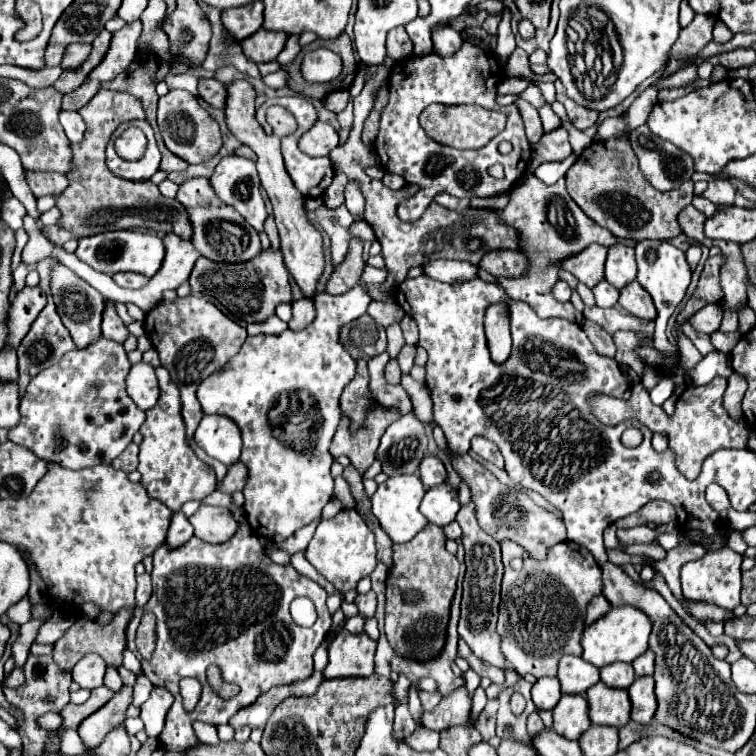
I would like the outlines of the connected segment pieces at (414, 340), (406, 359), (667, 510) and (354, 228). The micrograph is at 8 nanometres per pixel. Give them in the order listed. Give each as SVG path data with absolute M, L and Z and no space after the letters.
M405 314L403 320L401 320L400 322L400 326L406 344L417 345L419 339L419 332L415 321L408 314Z
M403 346L403 350L397 356L403 374L409 374L409 370L413 368L413 358L415 358L415 346Z
M653 500L649 504L645 504L637 514L631 514L627 518L621 518L615 522L617 528L631 528L631 526L639 526L639 524L667 524L671 520L675 520L677 512L675 506L671 506L665 500Z
M363 219L354 221L349 229L352 238L361 238L365 241L373 242L375 240L375 233L371 226Z

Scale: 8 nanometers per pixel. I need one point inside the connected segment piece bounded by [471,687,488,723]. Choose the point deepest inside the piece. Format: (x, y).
(479, 700)

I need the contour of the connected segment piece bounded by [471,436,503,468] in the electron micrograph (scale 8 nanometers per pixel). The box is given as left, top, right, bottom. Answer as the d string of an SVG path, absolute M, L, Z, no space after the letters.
M475 436L475 438L471 440L471 450L473 450L473 452L477 452L481 458L485 458L485 460L493 462L495 466L503 468L503 456L501 456L499 448L497 448L493 442L489 442L487 438Z

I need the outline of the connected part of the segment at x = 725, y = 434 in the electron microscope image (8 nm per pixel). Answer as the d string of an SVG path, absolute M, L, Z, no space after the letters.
M713 378L705 386L685 388L685 392L677 398L673 416L667 416L661 406L651 404L649 392L643 384L637 384L637 390L633 388L633 418L637 418L651 432L663 432L669 436L669 450L675 454L675 466L687 480L695 480L699 476L701 464L711 452L719 448L745 448L751 428L747 428L745 422L735 422L721 406L725 386L725 378Z

